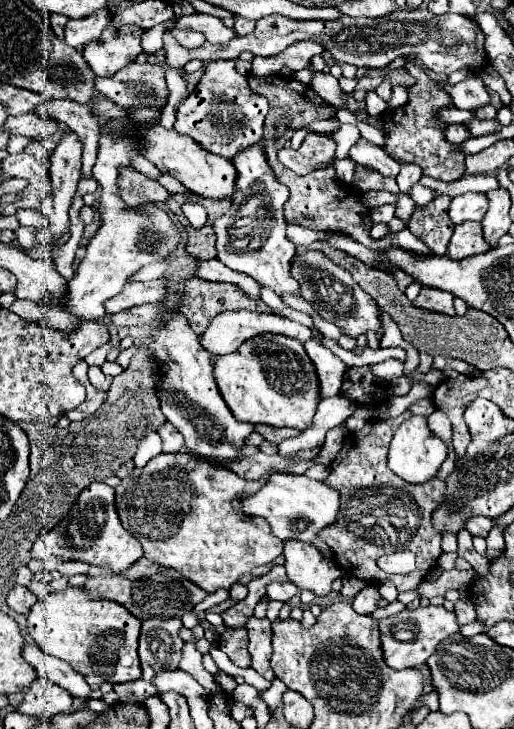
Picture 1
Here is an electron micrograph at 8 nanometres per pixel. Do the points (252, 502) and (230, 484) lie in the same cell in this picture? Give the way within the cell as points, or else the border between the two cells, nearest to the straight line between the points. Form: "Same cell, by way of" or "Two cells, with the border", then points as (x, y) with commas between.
Two cells, with the border (264, 479), (264, 485), (256, 493), (236, 496), (231, 505), (233, 509), (244, 513), (247, 517), (263, 518), (266, 524), (271, 526), (275, 535)

